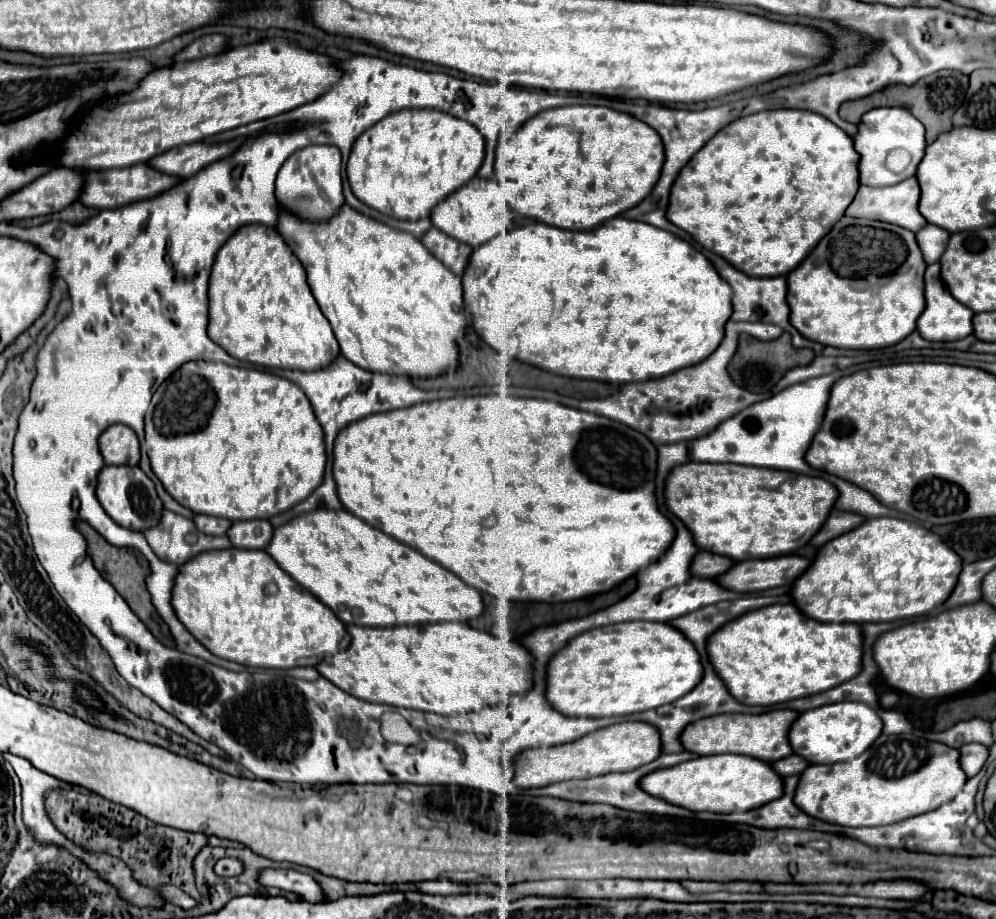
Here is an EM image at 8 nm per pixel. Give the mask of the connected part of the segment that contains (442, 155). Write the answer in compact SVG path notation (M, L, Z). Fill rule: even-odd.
M403 109L401 113L393 113L393 117L379 121L357 139L357 145L353 145L353 153L347 161L347 179L353 195L375 211L403 221L419 221L431 217L431 211L441 201L467 185L483 165L483 157L485 139L471 123L433 109Z

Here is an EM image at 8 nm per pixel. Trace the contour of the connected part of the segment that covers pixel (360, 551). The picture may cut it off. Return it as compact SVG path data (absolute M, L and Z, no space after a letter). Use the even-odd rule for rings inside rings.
M317 509L303 513L289 521L287 525L275 529L273 541L265 549L287 571L295 581L309 589L321 603L331 607L331 611L345 625L365 625L365 627L395 627L395 625L425 625L425 623L467 623L483 613L481 593L465 585L455 573L445 571L435 561L417 553L413 547L395 541L393 537L373 529L359 517L345 509ZM359 609L359 615L353 613Z

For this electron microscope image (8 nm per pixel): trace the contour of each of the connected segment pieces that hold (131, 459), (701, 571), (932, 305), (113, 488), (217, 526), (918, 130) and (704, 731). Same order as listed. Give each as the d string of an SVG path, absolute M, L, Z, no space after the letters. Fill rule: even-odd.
M111 425L99 437L99 449L107 465L139 465L141 447L133 429L125 425Z
M701 551L695 555L691 563L691 573L695 573L697 577L705 577L705 579L713 579L713 577L717 579L723 573L727 573L731 567L733 567L733 561L729 557Z
M929 265L925 271L927 307L917 319L917 331L929 341L957 341L973 333L973 313L947 291L939 277L941 265Z
M105 467L99 473L97 499L101 501L105 513L109 513L109 517L125 529L143 533L155 525L159 525L159 521L161 521L163 503L155 491L153 481L145 473L141 473L139 467L133 469L133 477L127 475L127 467ZM103 499L107 499L107 501L103 501Z
M195 515L195 525L197 529L201 529L201 533L205 535L227 535L231 521L229 519L221 519L221 517L209 517L209 515Z
M879 107L879 109L871 109L863 115L859 133L857 133L857 137L853 137L853 141L855 141L857 153L861 155L861 161L859 161L861 183L869 185L869 187L887 187L887 185L897 185L903 179L915 175L915 169L917 169L919 161L923 159L923 151L925 151L925 127L907 109ZM897 147L903 147L911 153L911 163L903 173L893 173L893 171L885 169L885 157L889 155L891 149L897 149Z
M775 709L761 715L713 715L687 725L681 743L687 751L697 755L739 753L771 763L793 755L793 749L789 745L789 729L797 717L799 713L793 709Z

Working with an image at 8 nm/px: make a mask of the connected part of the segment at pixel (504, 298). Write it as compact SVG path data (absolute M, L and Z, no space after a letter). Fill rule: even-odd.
M613 217L591 231L567 231L567 229L557 229L557 227L551 227L545 223L529 223L529 225L515 227L511 231L497 235L493 241L487 241L485 245L477 247L471 253L469 265L463 275L463 299L473 317L475 331L495 351L505 353L519 361L537 365L537 367L547 369L557 375L577 377L577 379L595 379L595 381L603 381L603 383L611 383L611 385L665 377L669 373L675 373L679 369L705 361L719 347L721 339L725 337L725 323L733 313L731 289L729 289L727 281L723 281L719 277L713 263L703 253L699 253L695 247L691 247L687 241L679 239L677 235L671 235L669 231L657 229L653 225L645 225L641 221L631 221L625 217Z

